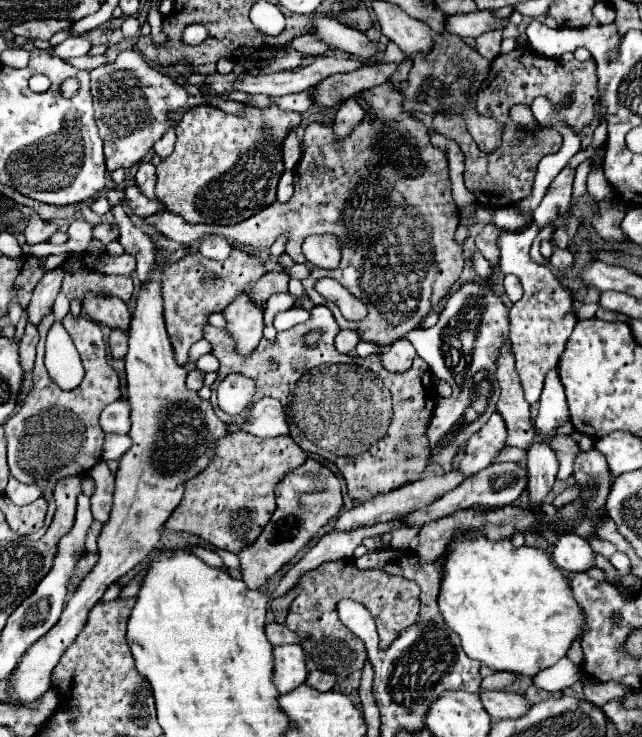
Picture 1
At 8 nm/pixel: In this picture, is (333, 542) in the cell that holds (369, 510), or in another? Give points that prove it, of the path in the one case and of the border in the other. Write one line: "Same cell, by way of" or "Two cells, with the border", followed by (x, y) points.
Two cells, with the border (333, 530), (337, 532), (350, 532), (362, 527), (366, 528), (376, 526), (378, 523), (384, 524), (387, 522), (394, 522)

